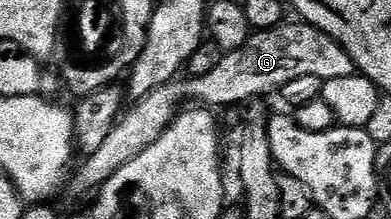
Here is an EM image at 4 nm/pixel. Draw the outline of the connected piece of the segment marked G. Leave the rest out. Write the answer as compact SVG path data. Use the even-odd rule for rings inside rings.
M291 20L284 21L282 26L278 26L277 28L269 28L268 30L256 30L252 33L250 40L246 42L241 48L237 48L236 50L228 50L224 53L223 59L220 64L218 64L211 72L205 73L205 75L201 75L199 77L188 77L186 79L187 82L179 82L176 81L174 84L168 84L166 86L159 86L153 92L149 92L145 95L145 97L138 99L134 103L135 107L132 108L131 111L128 109L126 113L120 117L119 121L115 123L115 127L113 128L113 132L109 132L109 136L105 139L105 144L101 144L101 148L97 148L97 152L93 152L92 154L86 155L83 167L80 168L79 171L75 174L75 190L79 194L87 194L92 190L92 192L98 191L103 187L107 181L113 177L114 174L119 173L120 168L123 165L129 164L131 160L133 160L139 153L145 152L147 148L154 141L158 140L159 137L167 130L167 126L170 125L172 121L176 118L176 115L179 114L181 110L181 104L179 104L179 98L195 98L199 97L198 100L204 107L208 108L216 108L215 106L235 106L238 107L240 104L247 102L251 98L263 98L264 96L268 96L267 94L271 94L274 92L282 91L282 88L285 84L289 84L289 80L297 80L300 76L317 76L318 78L322 78L324 82L328 82L329 80L337 80L338 78L344 78L345 76L349 76L350 74L356 73L355 65L353 64L353 60L349 56L349 52L345 52L345 48L341 48L341 44L337 44L337 40L333 40L329 36L325 36L325 32L321 32L317 28L313 28L308 24L308 22L302 20L294 20L295 22L291 22Z

